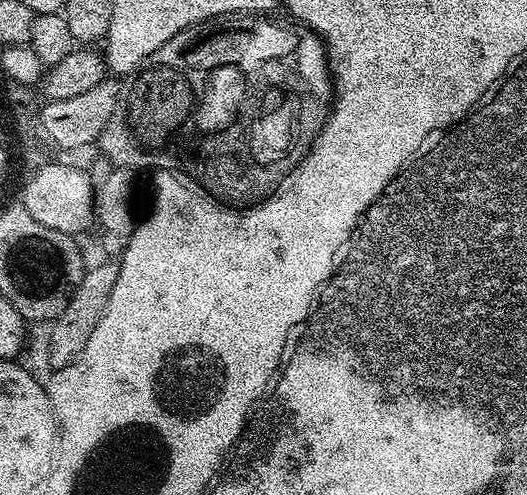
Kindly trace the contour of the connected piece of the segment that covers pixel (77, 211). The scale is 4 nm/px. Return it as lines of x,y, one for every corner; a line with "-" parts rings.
46,163
30,180
26,183
26,188
22,191
21,206
28,209
28,213
32,213
32,217
36,217
36,221
40,221
40,225
48,225
48,229
56,229
63,231
66,235
77,236
78,231
85,229
89,223
95,218
94,214
94,193
95,184
92,182
91,176
81,171
78,167
73,167
70,163

